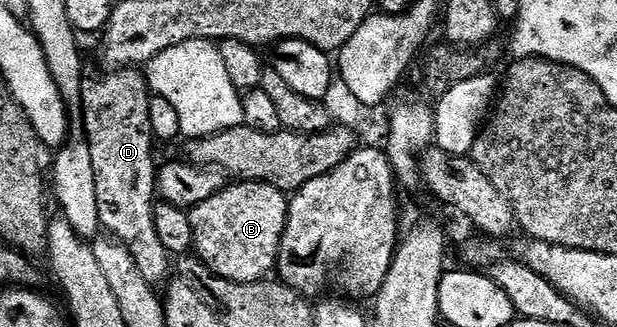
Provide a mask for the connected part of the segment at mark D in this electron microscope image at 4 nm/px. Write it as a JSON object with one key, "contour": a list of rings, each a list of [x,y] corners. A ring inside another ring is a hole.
{"contour":[[[136,67],[118,68],[106,71],[104,74],[106,76],[97,76],[94,80],[85,78],[82,82],[85,132],[91,150],[91,166],[95,170],[95,198],[99,202],[101,228],[109,231],[106,233],[112,239],[125,245],[131,258],[135,258],[135,266],[139,266],[139,274],[143,278],[147,278],[149,284],[161,286],[170,279],[171,257],[167,246],[163,246],[163,242],[159,242],[153,213],[153,205],[159,196],[157,190],[159,164],[158,161],[153,161],[155,137],[151,130],[151,114],[149,113],[151,85],[146,82],[144,71],[138,70]]]}

